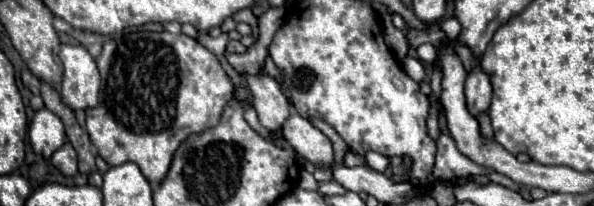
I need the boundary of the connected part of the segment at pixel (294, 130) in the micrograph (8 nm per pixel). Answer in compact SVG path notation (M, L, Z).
M298 112L290 114L290 118L282 124L284 140L308 162L314 166L332 166L334 150L332 142L310 124L310 120L302 118Z

